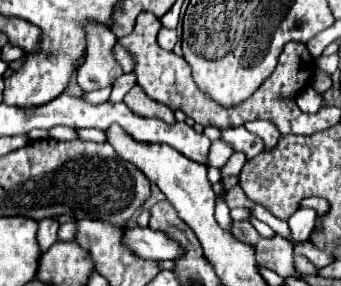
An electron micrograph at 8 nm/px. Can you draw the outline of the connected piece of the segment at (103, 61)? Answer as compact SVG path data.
M88 22L86 28L86 40L88 40L88 58L86 64L78 68L76 80L78 86L86 90L96 90L96 88L106 88L112 86L116 78L120 78L124 72L112 58L112 46L114 34L98 22Z

